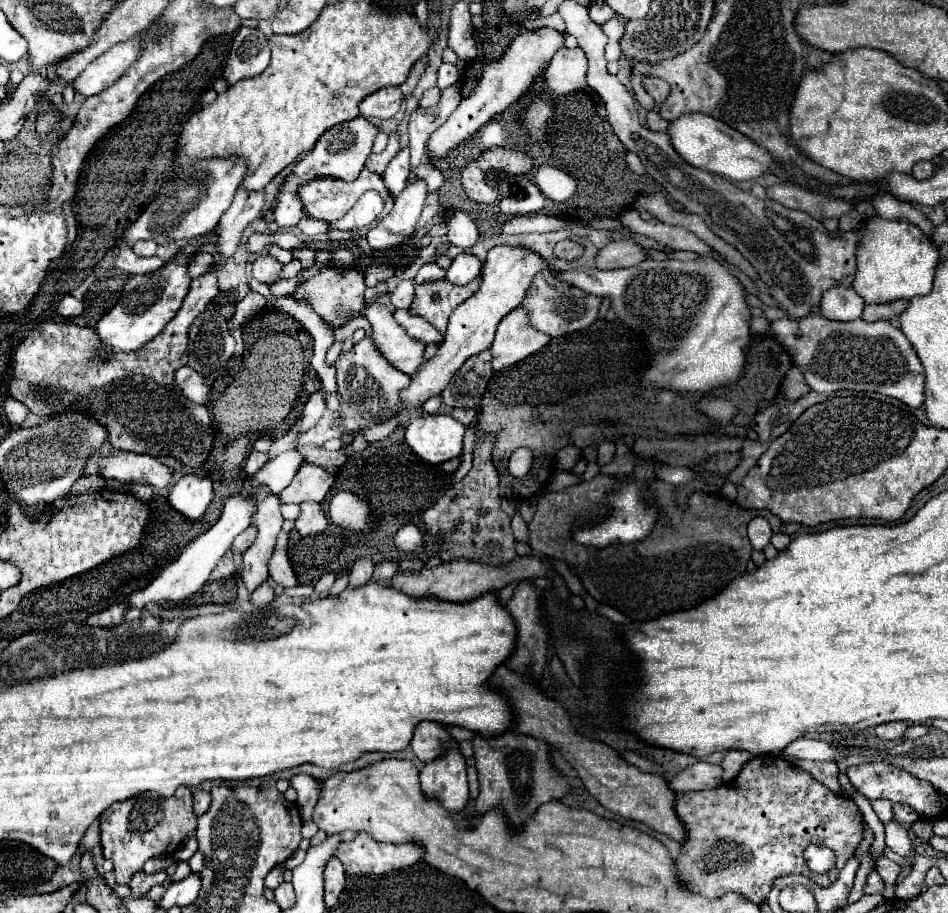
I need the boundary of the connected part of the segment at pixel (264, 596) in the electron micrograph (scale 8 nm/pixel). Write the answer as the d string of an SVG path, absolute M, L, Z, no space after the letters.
M265 581L265 583L261 583L261 585L251 593L251 599L253 599L255 607L259 607L259 605L269 605L269 603L275 599L275 591L273 591L271 585Z

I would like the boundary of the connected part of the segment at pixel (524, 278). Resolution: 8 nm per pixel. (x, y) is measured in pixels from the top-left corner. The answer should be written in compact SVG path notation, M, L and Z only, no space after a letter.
M497 245L487 253L487 261L483 263L483 271L481 271L481 287L465 301L461 303L449 319L447 331L445 331L445 339L439 345L437 353L417 371L417 375L411 379L409 387L405 387L401 391L399 397L399 413L405 407L421 407L429 397L439 395L449 381L453 379L453 375L457 373L457 369L471 357L477 355L481 349L489 349L495 337L495 329L497 323L511 313L513 309L517 309L533 281L533 277L537 273L541 273L549 263L545 263L545 259L527 249L527 247L513 247L513 245Z

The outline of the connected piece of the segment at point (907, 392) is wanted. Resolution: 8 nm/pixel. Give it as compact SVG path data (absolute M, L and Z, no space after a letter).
M807 315L797 321L775 319L771 329L785 351L801 369L807 385L815 393L833 393L839 389L875 391L895 397L909 407L923 405L923 367L915 349L901 329L889 321L829 321L821 315Z

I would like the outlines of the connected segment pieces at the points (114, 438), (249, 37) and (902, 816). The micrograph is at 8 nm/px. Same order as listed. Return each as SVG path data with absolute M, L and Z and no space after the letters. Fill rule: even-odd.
M239 189L231 207L223 213L217 231L217 247L221 257L215 267L199 279L193 279L191 291L181 311L165 325L165 331L131 353L113 355L109 347L101 353L101 339L89 327L77 327L67 321L43 321L17 347L17 365L9 381L9 395L23 403L33 415L51 417L63 411L79 411L93 417L107 431L107 439L115 449L143 453L149 457L175 457L187 467L199 467L207 461L215 429L207 407L189 401L175 385L175 371L187 365L187 335L193 317L205 309L219 293L217 277L221 263L237 251L239 237L249 221L257 219L265 209L265 191ZM95 353L109 355L93 359Z
M241 27L237 37L233 39L227 67L223 73L229 85L247 77L255 77L267 69L271 59L271 49L267 41L267 35L259 29Z
M897 803L893 807L893 813L895 813L895 821L899 821L905 827L909 827L913 821L919 819L919 813L913 811L913 809L909 809L909 805L903 805L903 803Z

